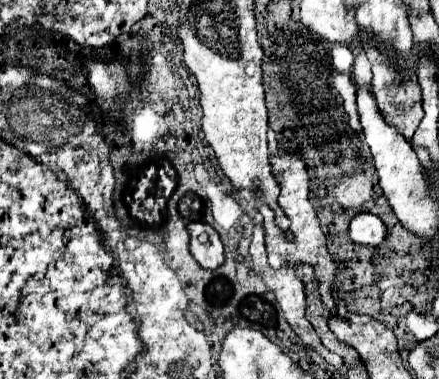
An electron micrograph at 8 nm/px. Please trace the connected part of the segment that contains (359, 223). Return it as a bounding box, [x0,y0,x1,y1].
[350,213,388,245]

